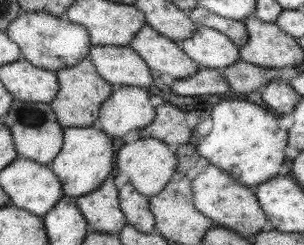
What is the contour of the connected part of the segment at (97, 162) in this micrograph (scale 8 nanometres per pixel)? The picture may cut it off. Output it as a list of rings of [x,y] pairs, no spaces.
[[[97,125],[63,129],[60,152],[52,158],[48,166],[58,177],[65,196],[76,198],[96,190],[106,178],[114,174],[114,148],[112,138],[104,134]]]

